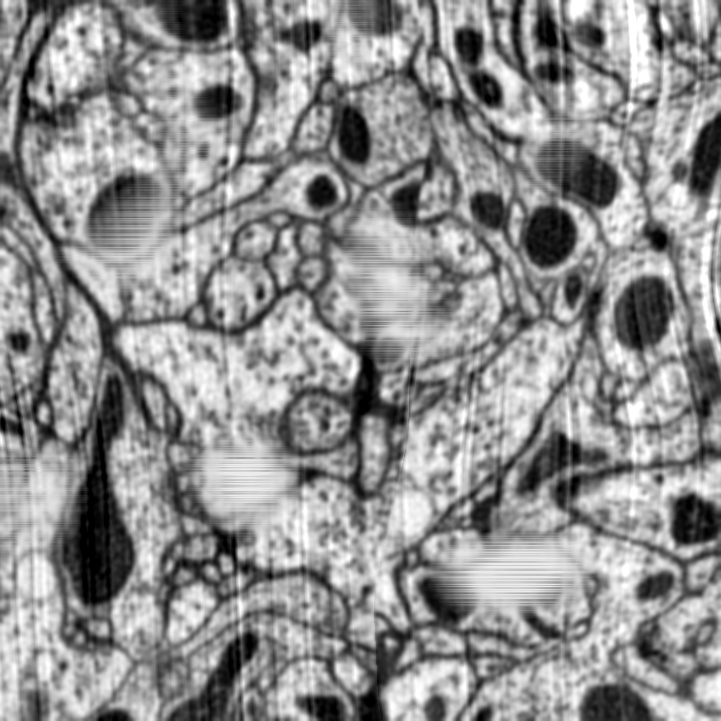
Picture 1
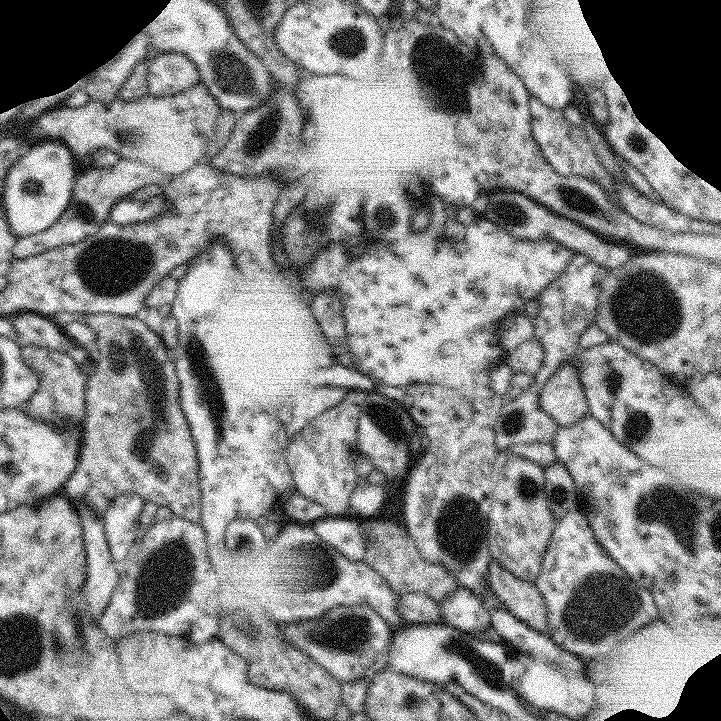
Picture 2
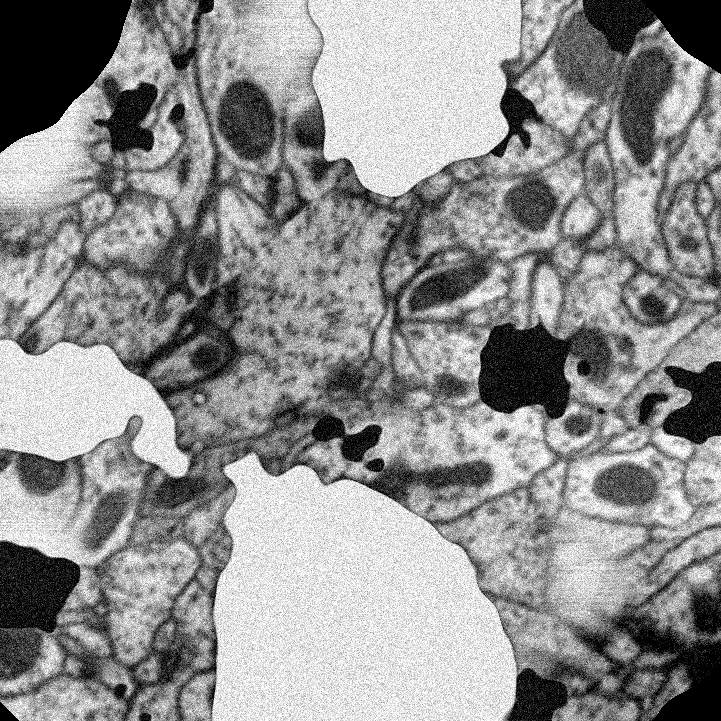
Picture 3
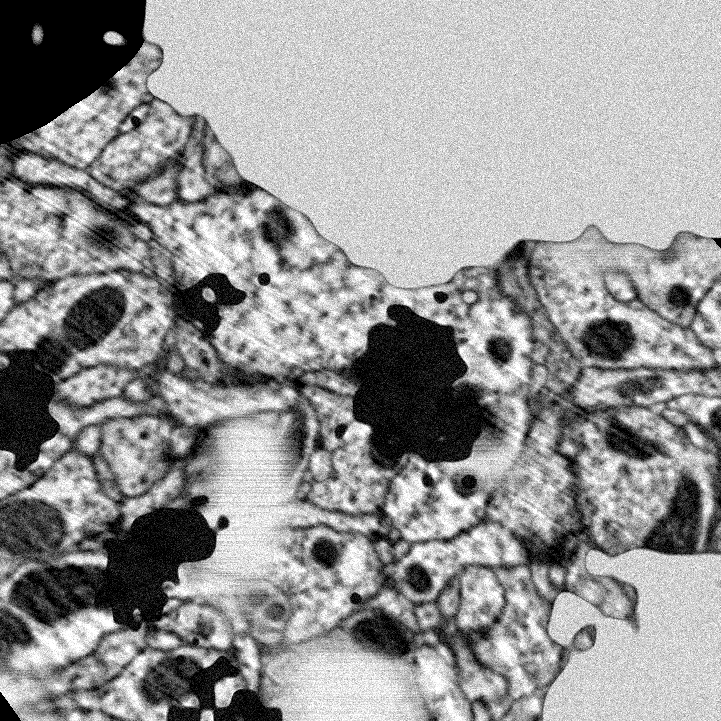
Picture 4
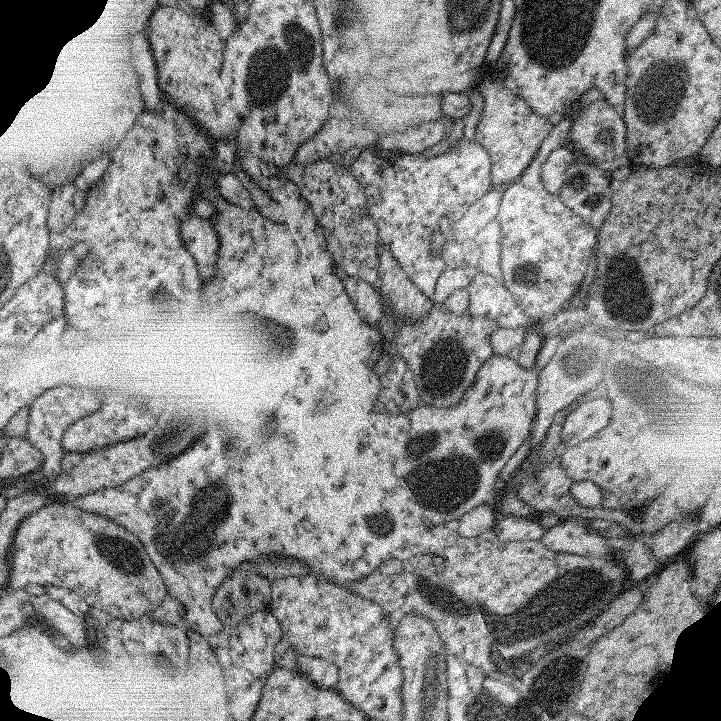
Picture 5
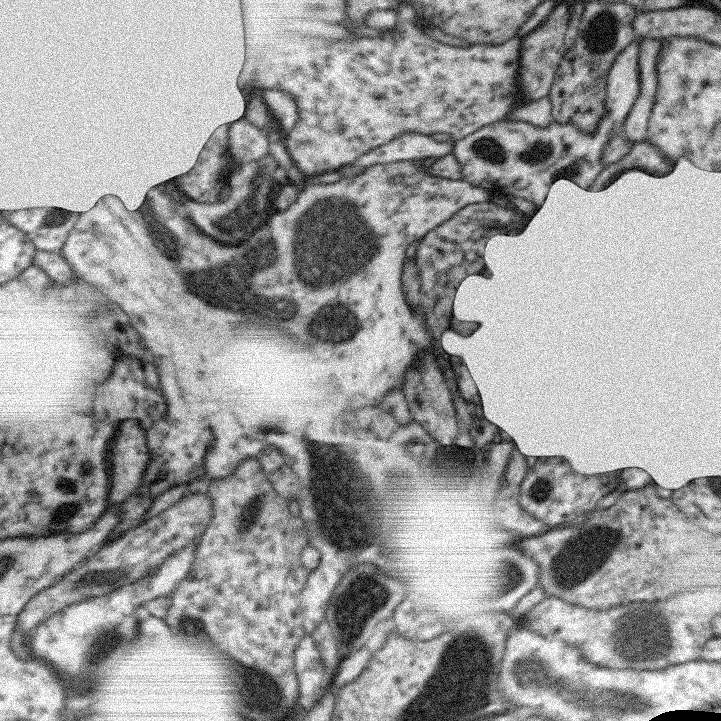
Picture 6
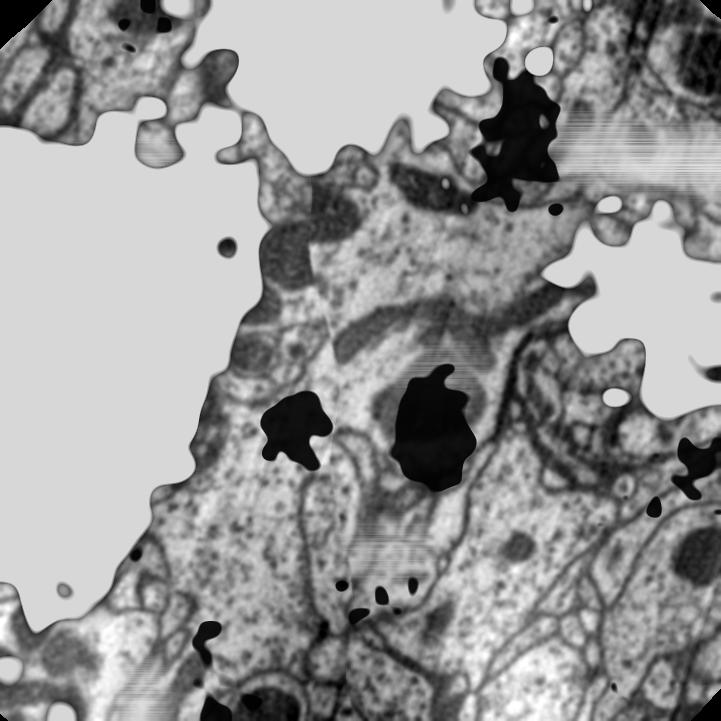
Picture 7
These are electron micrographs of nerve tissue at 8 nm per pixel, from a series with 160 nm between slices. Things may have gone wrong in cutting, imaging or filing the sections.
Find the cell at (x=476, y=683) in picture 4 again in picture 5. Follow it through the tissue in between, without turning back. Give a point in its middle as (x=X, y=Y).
(x=586, y=421)

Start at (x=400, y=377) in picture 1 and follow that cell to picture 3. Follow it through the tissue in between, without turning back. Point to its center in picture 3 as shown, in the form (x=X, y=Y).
(x=462, y=364)

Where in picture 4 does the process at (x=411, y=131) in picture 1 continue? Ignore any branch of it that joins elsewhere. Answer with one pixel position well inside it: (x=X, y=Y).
(x=136, y=448)

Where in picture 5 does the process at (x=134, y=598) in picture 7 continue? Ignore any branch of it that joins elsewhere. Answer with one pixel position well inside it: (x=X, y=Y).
(x=507, y=128)

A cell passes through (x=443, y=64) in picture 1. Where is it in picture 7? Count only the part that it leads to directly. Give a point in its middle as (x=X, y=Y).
(x=377, y=352)

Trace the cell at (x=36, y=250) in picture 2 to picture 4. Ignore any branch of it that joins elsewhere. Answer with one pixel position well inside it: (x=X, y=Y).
(x=669, y=273)

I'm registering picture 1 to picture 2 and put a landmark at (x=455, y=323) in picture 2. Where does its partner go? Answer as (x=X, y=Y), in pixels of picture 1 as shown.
(x=252, y=358)

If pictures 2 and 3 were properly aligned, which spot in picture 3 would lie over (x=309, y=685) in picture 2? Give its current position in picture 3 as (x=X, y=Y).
(x=713, y=340)

